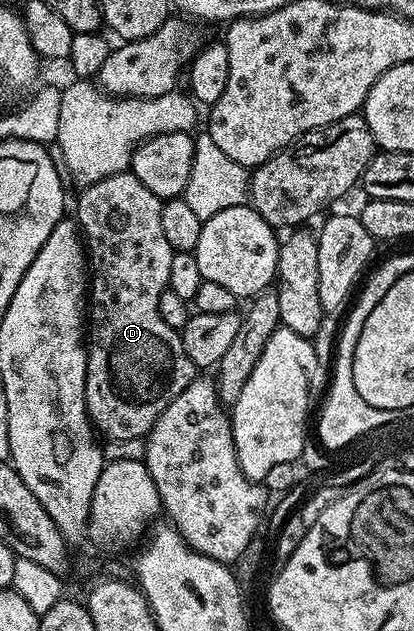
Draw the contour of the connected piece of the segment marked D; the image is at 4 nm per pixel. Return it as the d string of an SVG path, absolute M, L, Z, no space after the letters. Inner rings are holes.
M132 172L107 176L107 180L99 180L95 184L84 187L82 194L77 198L77 214L75 221L83 231L83 241L87 247L87 262L91 267L91 293L87 298L87 376L85 377L85 410L89 414L89 421L98 435L109 440L135 440L145 438L155 420L165 411L167 404L173 400L185 388L190 386L195 377L195 367L187 348L183 344L180 333L163 320L159 312L159 300L163 292L169 289L169 277L173 267L174 251L171 244L167 244L167 236L163 236L163 216L161 215L162 199L152 194L149 188L136 178Z

